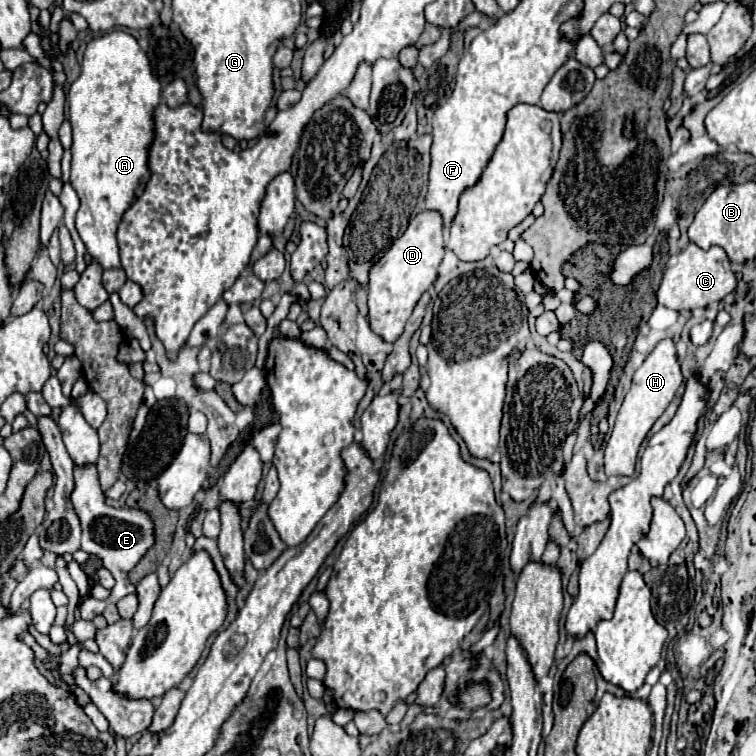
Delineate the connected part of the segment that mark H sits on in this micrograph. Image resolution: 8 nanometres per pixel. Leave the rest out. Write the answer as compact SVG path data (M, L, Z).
M662 340L652 350L652 354L644 360L644 364L634 372L632 388L624 398L624 404L614 422L614 430L606 444L606 456L604 456L606 476L632 476L634 474L638 450L640 450L648 430L664 414L666 406L672 402L676 390L680 388L682 374L680 374L680 364L676 358L674 344L672 340Z

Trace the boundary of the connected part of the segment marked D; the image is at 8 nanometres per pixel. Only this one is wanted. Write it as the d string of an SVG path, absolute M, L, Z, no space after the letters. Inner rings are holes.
M424 210L416 214L406 232L388 248L388 252L370 268L368 280L368 322L374 334L384 342L396 342L404 332L404 324L410 318L422 292L430 288L436 278L436 268L444 256L442 248L442 218L438 212Z

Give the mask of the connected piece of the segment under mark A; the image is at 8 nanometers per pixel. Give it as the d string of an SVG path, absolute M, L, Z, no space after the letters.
M122 30L94 38L88 44L82 62L82 74L68 90L68 116L72 124L70 184L80 198L76 230L86 244L86 250L100 262L102 268L120 268L116 244L118 222L126 208L144 192L150 180L148 152L154 140L154 110L160 104L161 92L161 82L153 73L146 52L130 34Z

